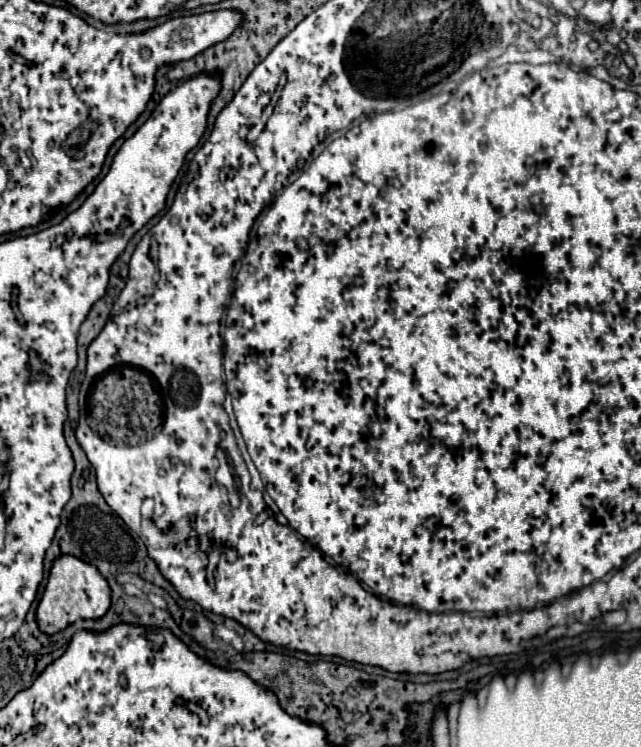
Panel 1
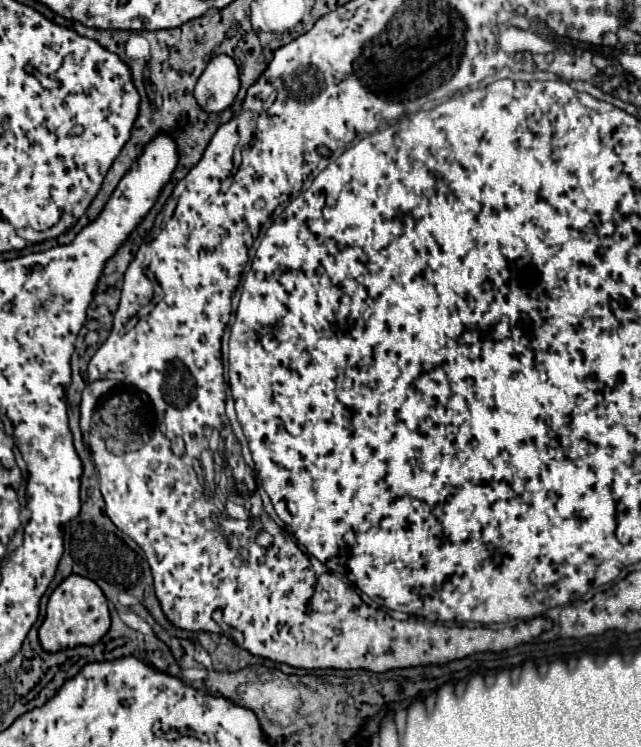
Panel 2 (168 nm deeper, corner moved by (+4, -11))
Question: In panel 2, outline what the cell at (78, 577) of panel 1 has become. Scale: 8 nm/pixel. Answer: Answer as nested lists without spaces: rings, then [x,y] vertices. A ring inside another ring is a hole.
[[[68,576],[64,578],[58,588],[52,592],[46,618],[38,630],[40,644],[46,652],[58,652],[62,648],[74,648],[80,644],[96,644],[110,628],[110,612],[108,602],[98,584],[86,580],[84,576]]]

